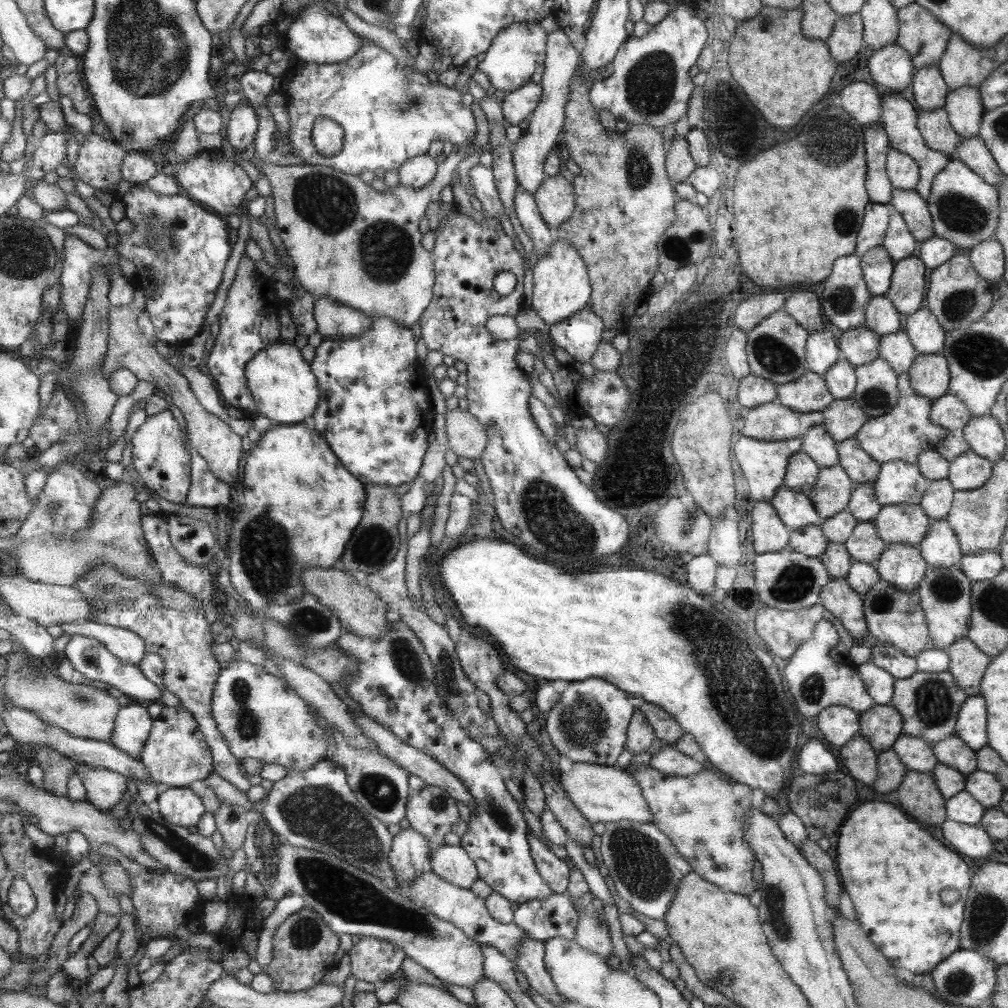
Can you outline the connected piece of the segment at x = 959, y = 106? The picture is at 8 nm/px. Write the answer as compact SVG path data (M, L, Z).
M962 86L962 89L951 91L943 107L961 138L979 136L986 111L979 88Z

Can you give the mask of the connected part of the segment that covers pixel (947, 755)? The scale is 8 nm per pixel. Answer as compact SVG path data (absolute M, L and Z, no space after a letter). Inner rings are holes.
M955 734L935 743L934 750L942 764L954 767L962 774L968 776L977 770L976 751Z

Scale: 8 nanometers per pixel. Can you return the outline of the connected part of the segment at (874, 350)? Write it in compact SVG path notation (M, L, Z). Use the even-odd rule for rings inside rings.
M865 326L844 331L838 342L845 359L856 368L880 356L881 337Z

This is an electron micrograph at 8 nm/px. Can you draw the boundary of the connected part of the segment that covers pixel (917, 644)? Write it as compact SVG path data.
M879 580L868 593L862 596L865 601L865 618L869 631L879 642L893 643L899 651L916 658L928 648L929 625L921 606L921 595L917 592L900 591L885 580Z

